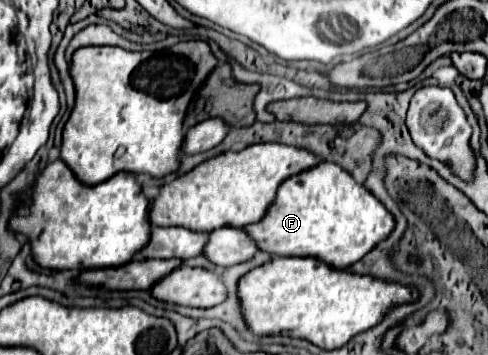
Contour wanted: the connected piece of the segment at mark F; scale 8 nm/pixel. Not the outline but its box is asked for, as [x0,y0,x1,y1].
[244,162,394,270]

